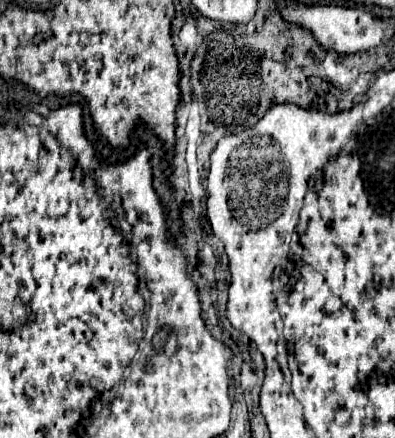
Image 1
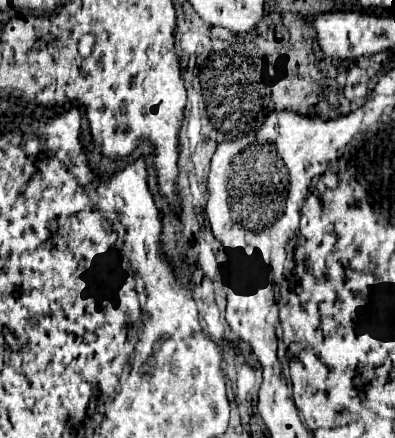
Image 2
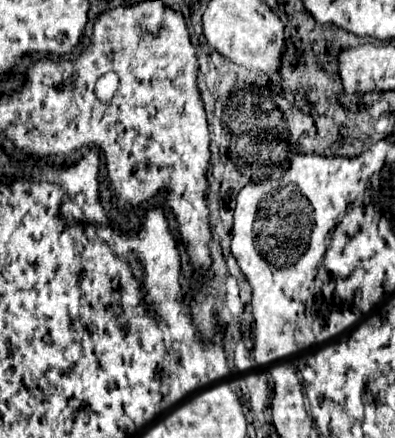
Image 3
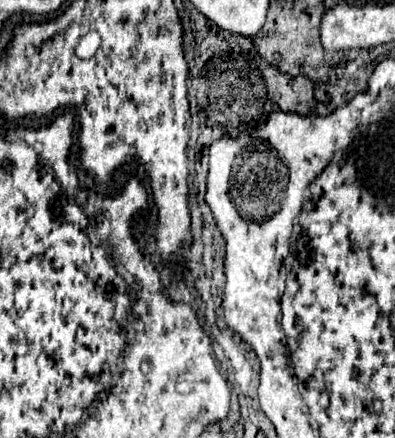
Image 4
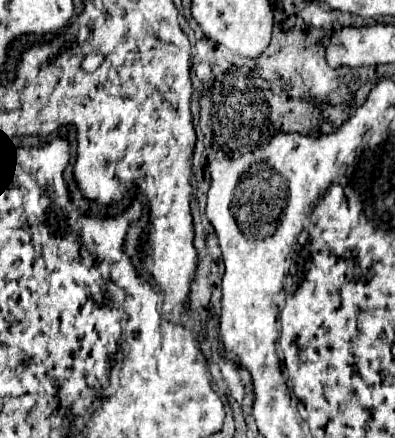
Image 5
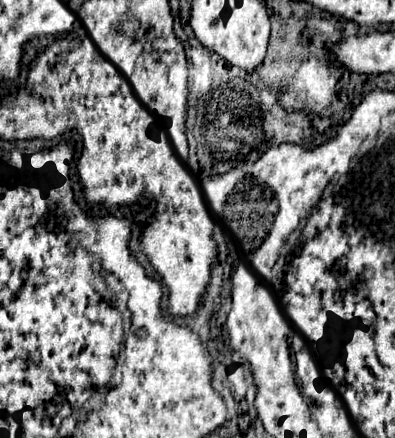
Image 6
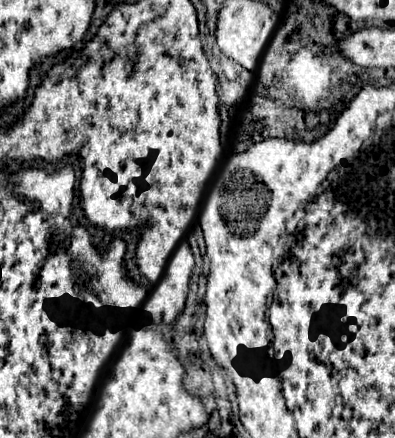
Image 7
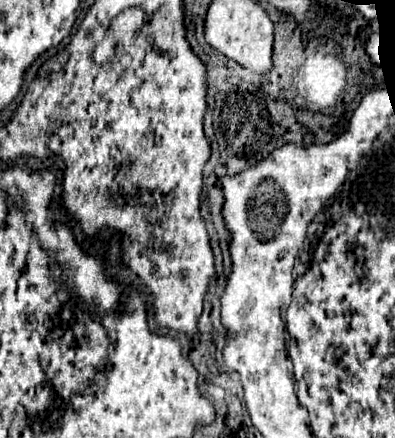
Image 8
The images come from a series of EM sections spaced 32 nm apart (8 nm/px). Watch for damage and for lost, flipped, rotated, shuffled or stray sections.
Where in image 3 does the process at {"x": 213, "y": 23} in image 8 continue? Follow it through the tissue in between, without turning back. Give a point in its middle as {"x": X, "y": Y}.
{"x": 242, "y": 28}

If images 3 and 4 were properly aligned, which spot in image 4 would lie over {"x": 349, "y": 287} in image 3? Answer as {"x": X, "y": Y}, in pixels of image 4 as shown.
{"x": 322, "y": 240}

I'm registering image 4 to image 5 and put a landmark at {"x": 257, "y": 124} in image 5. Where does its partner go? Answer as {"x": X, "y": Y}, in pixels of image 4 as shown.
{"x": 256, "y": 109}

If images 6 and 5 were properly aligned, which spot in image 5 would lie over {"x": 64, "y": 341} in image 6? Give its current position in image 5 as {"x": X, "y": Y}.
{"x": 58, "y": 345}

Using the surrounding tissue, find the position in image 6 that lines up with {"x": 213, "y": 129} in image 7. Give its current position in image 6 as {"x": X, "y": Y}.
{"x": 183, "y": 127}

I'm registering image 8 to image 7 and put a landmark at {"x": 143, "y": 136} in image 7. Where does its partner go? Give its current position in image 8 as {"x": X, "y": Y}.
{"x": 127, "y": 123}

